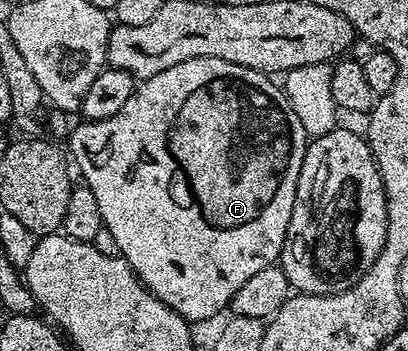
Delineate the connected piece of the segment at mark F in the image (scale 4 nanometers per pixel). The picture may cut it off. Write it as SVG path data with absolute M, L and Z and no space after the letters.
M185 60L185 64L173 64L173 68L157 72L157 76L142 79L136 85L133 96L129 96L129 100L125 100L125 104L119 111L113 112L113 116L96 122L80 121L80 126L71 134L70 157L77 170L79 165L79 170L83 173L82 181L91 189L101 208L103 229L108 235L111 233L118 257L124 258L131 265L131 271L151 293L162 300L174 314L186 318L188 323L203 322L222 310L226 311L231 305L233 292L237 292L237 288L241 288L245 280L250 280L256 272L261 272L261 268L280 261L289 228L289 216L293 216L293 200L309 135L305 128L301 128L301 120L297 120L297 112L293 112L287 95L276 83L274 86L271 82L274 81L268 75L241 64L229 64L229 60Z

